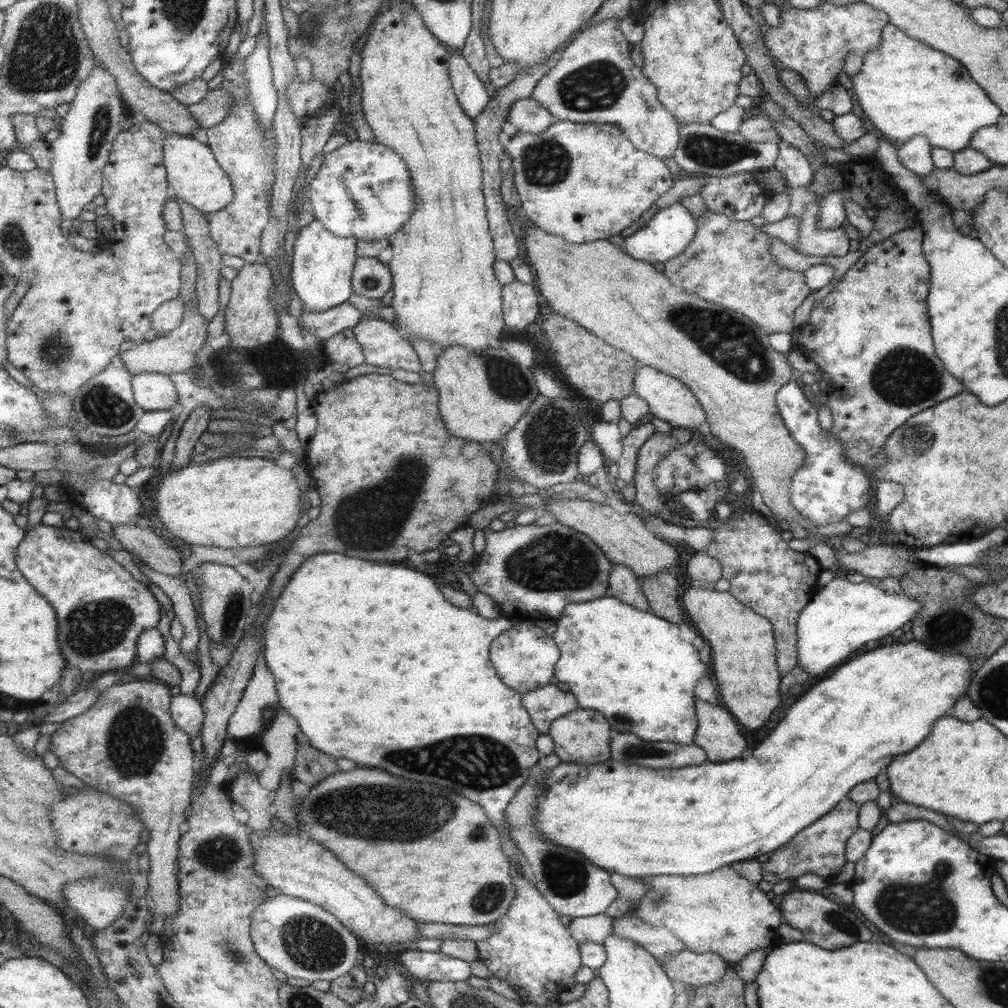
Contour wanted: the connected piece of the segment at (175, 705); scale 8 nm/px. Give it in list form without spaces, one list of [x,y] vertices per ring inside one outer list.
[[[179,694],[172,700],[172,717],[187,734],[200,736],[204,725],[205,711],[202,701],[194,695]]]

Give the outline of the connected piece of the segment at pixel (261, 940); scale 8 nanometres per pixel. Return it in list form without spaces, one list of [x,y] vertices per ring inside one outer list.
[[[277,895],[269,897],[252,916],[251,936],[259,956],[266,960],[273,968],[283,972],[287,977],[302,978],[315,982],[315,980],[337,980],[345,976],[358,964],[359,953],[364,952],[365,945],[351,929],[342,923],[334,914],[326,908],[313,902],[289,895]]]

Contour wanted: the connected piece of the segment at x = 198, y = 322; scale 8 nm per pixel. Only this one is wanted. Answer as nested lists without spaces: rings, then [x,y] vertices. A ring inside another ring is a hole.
[[[189,303],[186,305],[185,320],[181,324],[180,328],[177,328],[174,332],[168,333],[165,336],[159,336],[154,341],[135,343],[131,350],[127,350],[121,354],[123,358],[123,364],[127,366],[127,370],[130,370],[133,376],[141,374],[142,372],[148,373],[161,373],[164,375],[170,375],[174,372],[191,372],[195,368],[195,358],[200,354],[205,354],[208,350],[207,344],[207,325],[209,321],[198,310],[198,304]]]

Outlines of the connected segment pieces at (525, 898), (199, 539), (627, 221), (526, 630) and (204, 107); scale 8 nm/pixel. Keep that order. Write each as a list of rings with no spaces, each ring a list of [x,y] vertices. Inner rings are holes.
[[[511,865],[511,881],[514,882],[514,898],[507,907],[505,914],[501,915],[497,920],[490,922],[492,931],[485,940],[475,941],[477,948],[477,960],[492,972],[492,976],[500,981],[506,982],[519,996],[521,1002],[531,1003],[537,1007],[557,1007],[559,1004],[555,1002],[555,996],[575,984],[571,980],[573,972],[579,968],[579,950],[578,945],[571,935],[568,928],[565,928],[559,922],[559,916],[555,914],[555,908],[551,906],[533,884],[524,878],[519,872],[515,872],[514,866]]]
[[[219,458],[219,460],[209,460],[203,464],[187,466],[179,472],[168,472],[166,476],[155,486],[149,488],[153,502],[156,505],[156,516],[160,519],[166,530],[175,536],[177,539],[184,541],[192,546],[217,546],[219,548],[249,548],[250,546],[263,546],[264,544],[271,544],[271,542],[281,541],[285,538],[299,522],[301,513],[304,512],[302,507],[305,496],[301,491],[301,486],[298,483],[297,477],[293,474],[291,469],[285,468],[282,461],[271,460],[270,458]]]
[[[556,121],[543,132],[518,131],[511,138],[503,138],[502,149],[503,156],[511,160],[513,184],[528,222],[573,244],[619,235],[674,184],[661,159],[637,150],[615,125]]]
[[[530,619],[515,621],[513,628],[498,634],[490,644],[490,659],[495,672],[507,688],[514,689],[521,695],[549,684],[560,654],[554,640],[545,635],[543,629],[533,625]]]
[[[213,85],[201,102],[190,104],[188,109],[199,127],[209,130],[225,120],[234,103],[232,96],[233,94]]]

